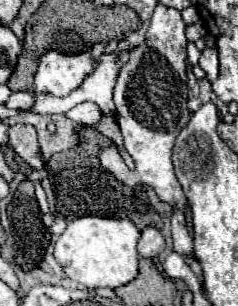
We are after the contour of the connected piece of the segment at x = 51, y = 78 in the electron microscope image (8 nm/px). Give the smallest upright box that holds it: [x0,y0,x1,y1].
[35,44,105,96]

